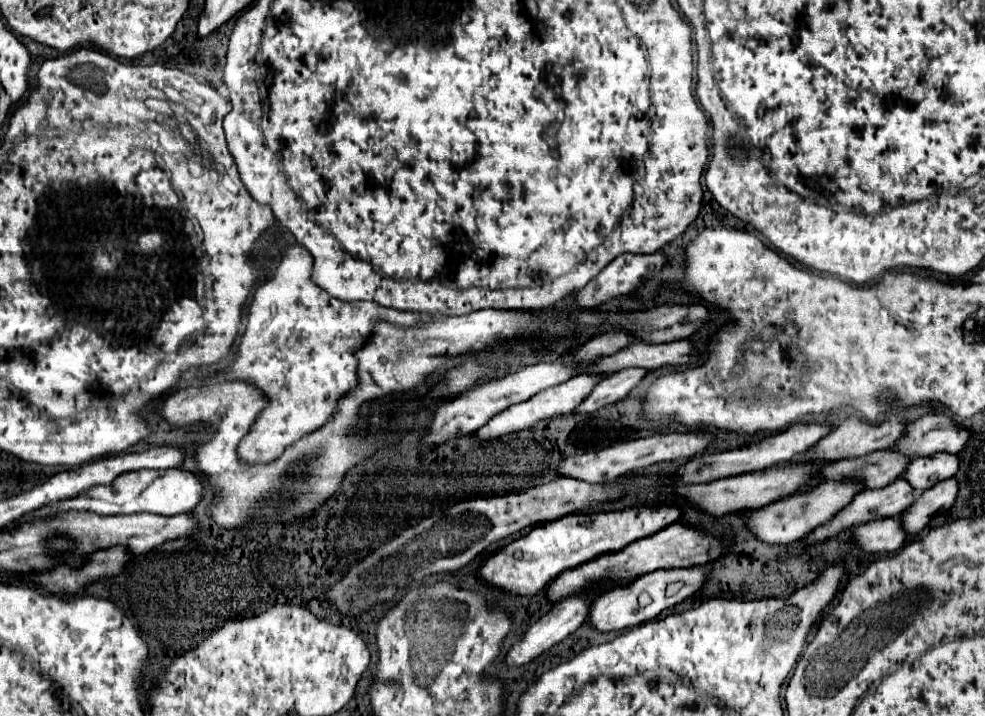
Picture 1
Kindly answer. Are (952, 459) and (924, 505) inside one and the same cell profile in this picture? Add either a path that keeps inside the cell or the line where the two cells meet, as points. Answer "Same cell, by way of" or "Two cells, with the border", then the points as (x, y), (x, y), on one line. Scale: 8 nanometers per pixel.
Two cells, with the border (917, 494), (923, 493), (925, 490), (927, 490), (927, 488), (932, 488), (933, 486), (935, 486), (935, 484), (941, 482), (941, 480), (956, 477)

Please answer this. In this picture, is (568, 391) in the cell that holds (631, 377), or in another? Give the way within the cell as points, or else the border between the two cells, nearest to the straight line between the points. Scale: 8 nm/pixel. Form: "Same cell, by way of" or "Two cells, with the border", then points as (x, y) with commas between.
Two cells, with the border (576, 413), (576, 409), (581, 405), (581, 402), (591, 394), (593, 388), (596, 388), (599, 382), (608, 378), (610, 373)

